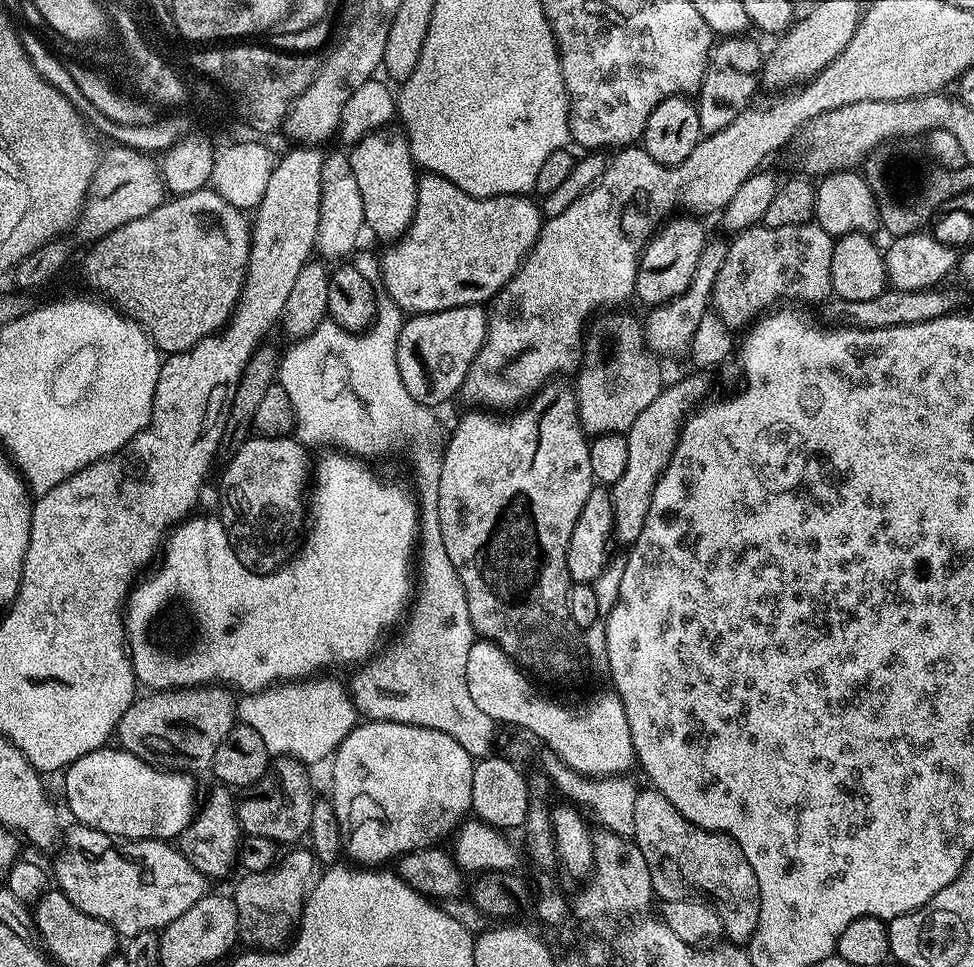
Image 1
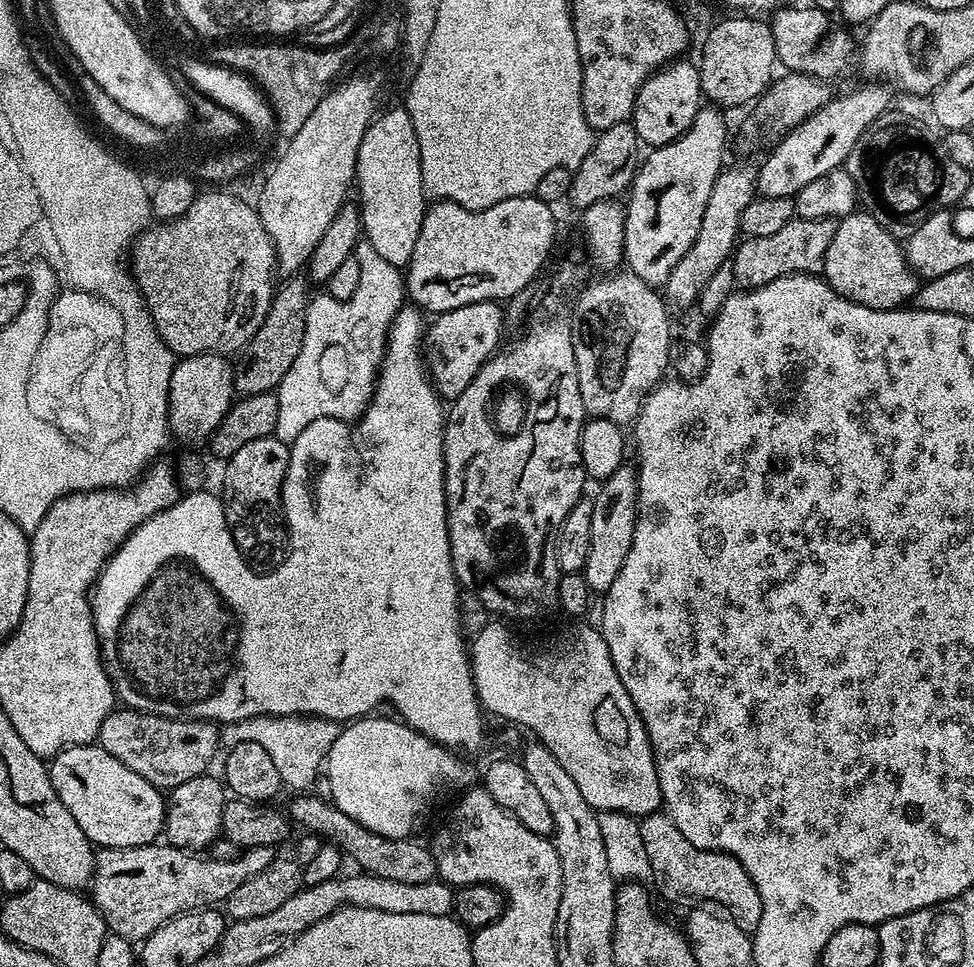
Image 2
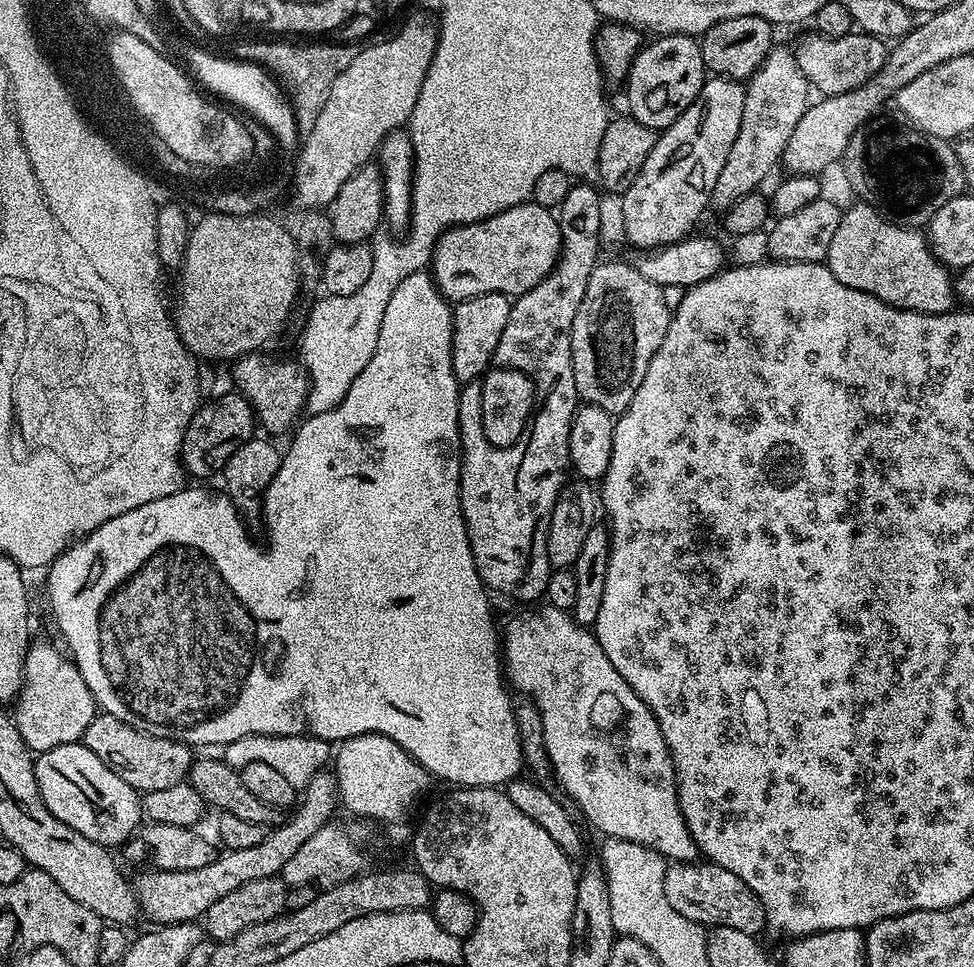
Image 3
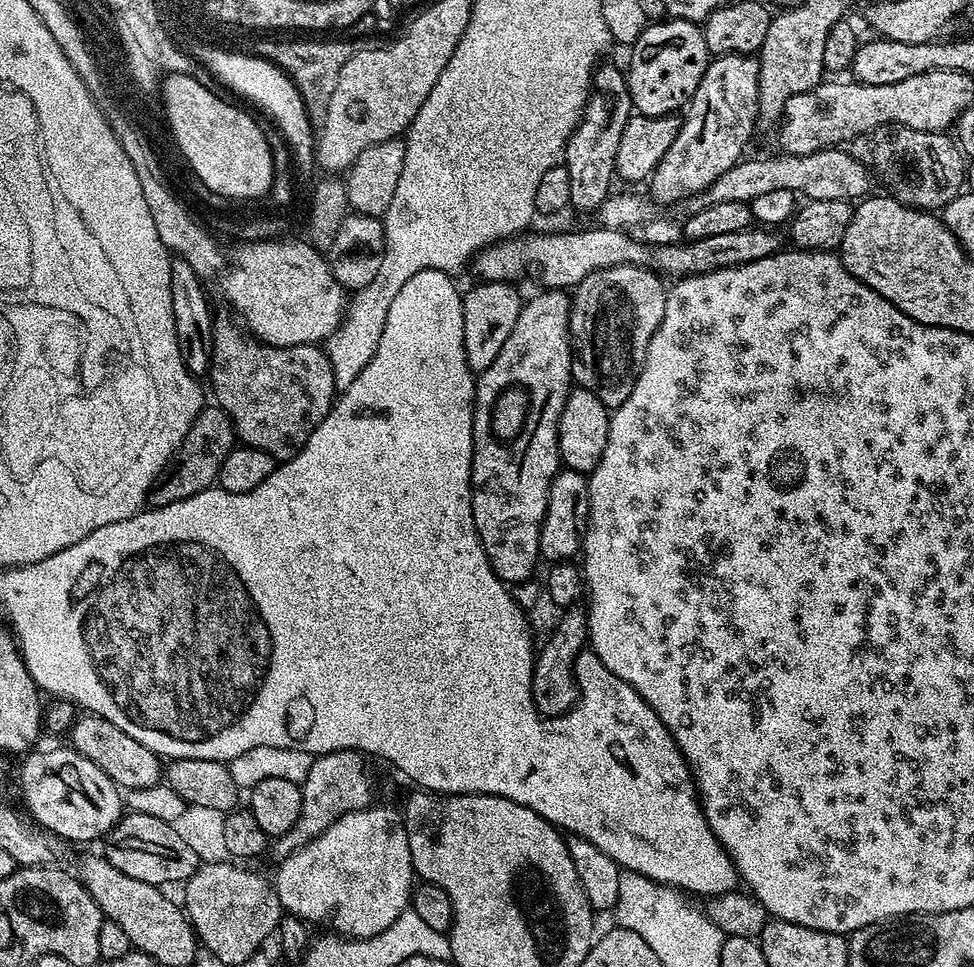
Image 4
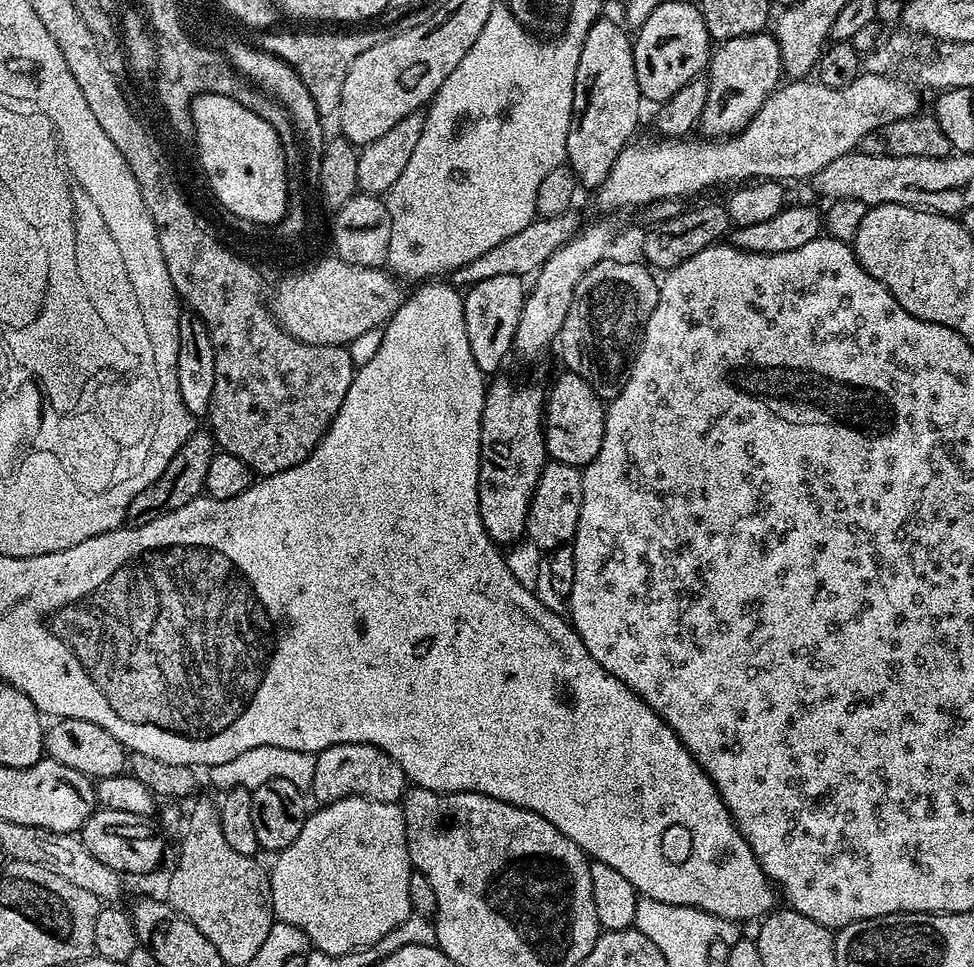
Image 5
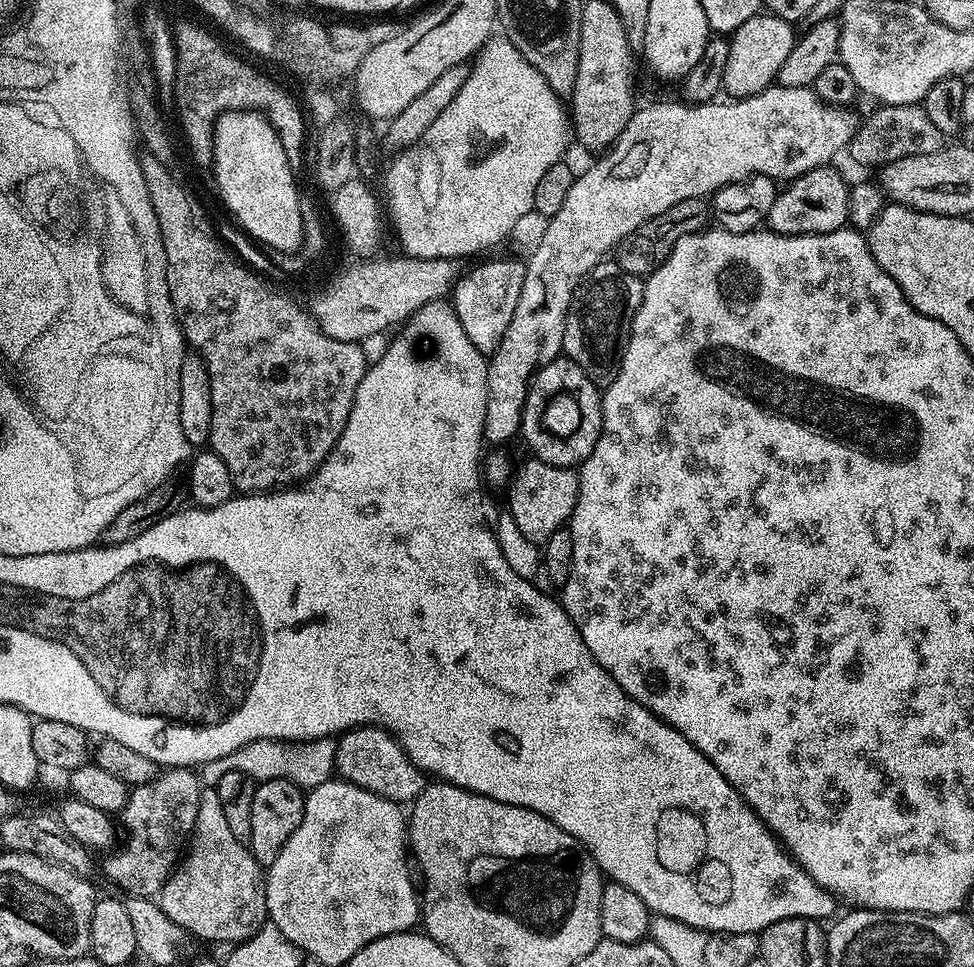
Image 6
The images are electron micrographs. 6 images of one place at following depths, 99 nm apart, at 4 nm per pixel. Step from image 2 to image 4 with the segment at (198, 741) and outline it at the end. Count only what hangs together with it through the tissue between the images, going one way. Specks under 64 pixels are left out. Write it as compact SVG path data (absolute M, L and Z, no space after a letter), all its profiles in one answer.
M80 714L72 721L70 729L70 746L82 758L90 758L98 770L102 770L121 789L149 788L162 780L162 760L150 751L142 742L134 742L126 730L118 730L114 722L106 722L106 718L91 714Z

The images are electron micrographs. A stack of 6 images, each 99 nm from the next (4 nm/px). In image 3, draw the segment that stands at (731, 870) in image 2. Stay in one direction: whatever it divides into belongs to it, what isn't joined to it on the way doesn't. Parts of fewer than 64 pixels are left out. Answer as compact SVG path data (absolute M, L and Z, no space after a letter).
M676 862L665 871L664 889L666 898L670 898L670 906L678 910L686 918L690 918L701 926L719 926L742 930L742 934L756 936L765 931L764 907L762 902L738 878L738 874L730 874L722 866L711 862Z

